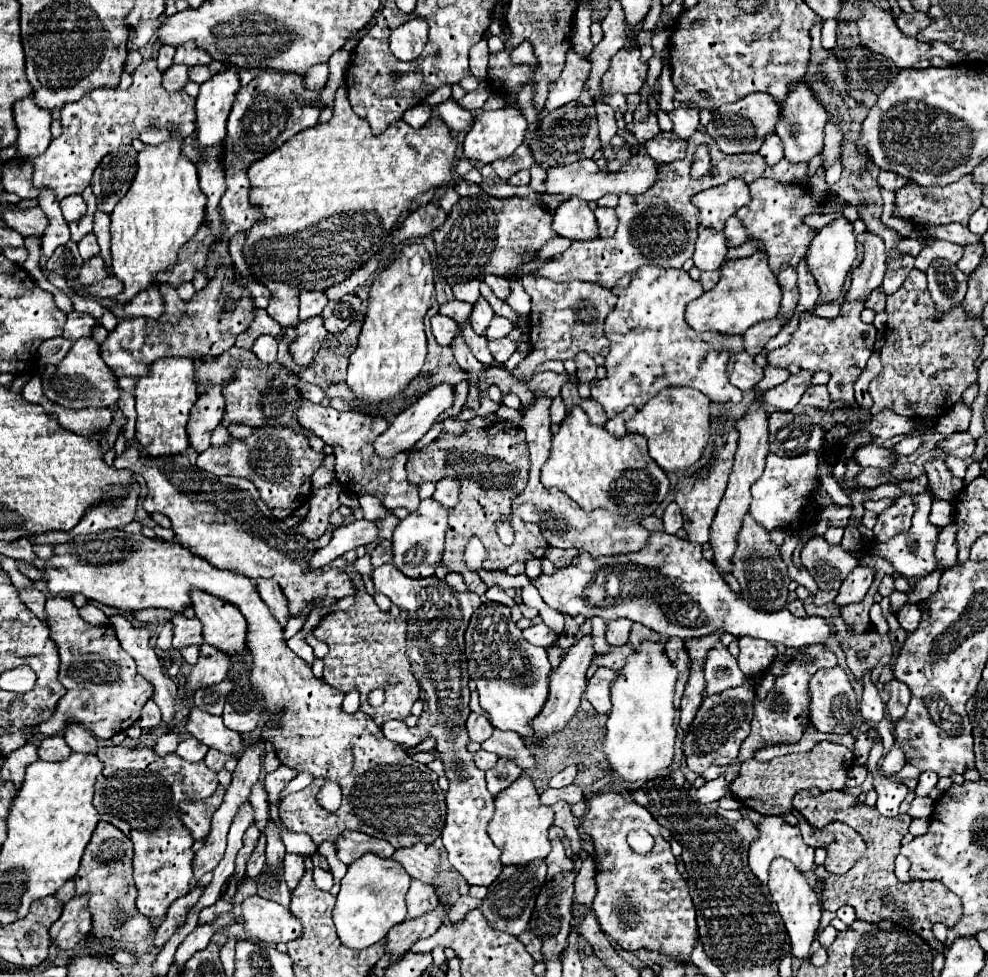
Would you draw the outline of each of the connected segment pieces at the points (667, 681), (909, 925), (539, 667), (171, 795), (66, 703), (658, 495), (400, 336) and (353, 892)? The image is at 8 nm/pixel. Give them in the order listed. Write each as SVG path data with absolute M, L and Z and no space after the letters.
M642 639L634 653L626 659L618 677L612 681L610 697L612 711L608 713L608 731L604 741L604 755L610 761L610 769L626 789L640 787L648 779L654 779L672 763L674 757L674 685L676 667L664 653L664 643Z
M798 791L792 799L792 807L800 811L808 823L826 825L832 821L842 821L850 825L856 833L862 835L866 843L866 853L856 861L856 865L844 875L832 875L824 865L816 867L816 879L824 883L822 887L822 907L826 911L838 911L842 905L850 905L856 911L856 917L868 923L892 921L906 929L916 931L926 943L934 941L932 927L934 923L946 925L946 915L958 915L960 897L948 891L942 883L936 881L910 881L902 883L894 875L894 859L900 851L900 841L908 833L910 815L898 813L896 817L884 817L878 809L860 805L854 795L844 791L826 791L814 797L810 791Z
M482 603L470 619L470 625L466 629L466 659L468 659L468 673L470 679L476 681L478 693L480 693L480 707L488 713L488 721L500 729L500 731L514 731L518 733L526 745L542 745L534 743L534 731L530 721L542 711L546 699L548 699L548 679L550 679L550 661L546 657L544 647L534 647L530 645L524 637L522 631L516 627L516 623L510 619L510 607L504 607L500 603Z
M100 747L98 757L104 761L104 771L96 779L96 793L94 793L94 807L98 809L100 817L114 827L118 827L130 841L134 843L134 881L138 889L136 907L146 917L164 919L168 907L178 897L184 897L190 891L190 883L194 879L192 873L192 859L194 851L190 849L194 839L188 835L188 829L180 825L178 811L180 801L200 801L208 795L212 795L218 787L218 777L212 769L206 767L204 761L188 763L180 759L176 753L170 753L166 757L158 757L154 749L148 747Z
M48 597L44 611L50 637L60 651L58 679L66 687L66 695L58 701L58 709L52 719L42 723L36 731L40 735L56 735L72 717L82 727L88 727L88 731L96 737L110 739L112 735L134 725L154 689L136 673L134 659L122 651L112 627L94 627L84 623L68 597Z
M572 407L570 413L560 423L560 431L552 437L550 459L542 467L540 481L546 489L558 487L560 491L564 491L584 511L594 511L594 509L618 511L618 513L626 515L630 521L652 515L670 489L670 481L668 481L666 473L648 455L648 445L646 445L644 435L626 433L624 439L616 439L614 435L608 435L608 431L604 431L604 427L594 427L590 423L588 415L582 411L582 407Z
M422 243L404 245L390 267L370 285L364 325L358 337L358 347L350 355L348 387L370 403L380 403L402 391L416 379L426 361L424 315L434 305L434 273L430 253Z
M372 853L362 855L348 867L340 883L340 893L334 907L334 925L342 945L350 949L366 949L406 919L406 891L410 887L410 875L392 859L380 859Z

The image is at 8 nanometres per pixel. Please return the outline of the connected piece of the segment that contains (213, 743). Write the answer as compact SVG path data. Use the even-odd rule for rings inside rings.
M192 707L186 723L186 731L192 733L196 739L200 739L204 745L218 749L222 753L236 755L244 749L240 733L228 729L222 723L222 717L210 715L198 707Z

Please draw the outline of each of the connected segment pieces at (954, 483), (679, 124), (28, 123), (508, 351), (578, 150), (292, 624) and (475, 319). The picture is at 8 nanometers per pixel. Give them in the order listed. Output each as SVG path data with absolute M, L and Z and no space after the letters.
M944 459L926 461L924 471L928 475L928 481L930 481L930 487L932 487L934 497L942 497L943 500L952 501L962 491L962 487L964 487L962 479L956 479L948 471Z
M680 105L678 109L670 113L670 119L674 121L674 133L680 139L690 139L694 131L698 129L698 109L696 107Z
M32 95L14 103L14 121L20 131L18 135L18 151L22 155L40 155L48 149L50 135L50 111L36 107Z
M508 337L488 341L488 347L490 347L490 351L492 351L492 355L494 355L494 359L496 359L498 363L508 361L508 357L510 357L510 355L516 351L516 345L514 345L514 343L512 343Z
M584 89L580 99L574 103L568 103L556 111L550 111L540 119L540 131L528 131L526 135L528 147L532 151L532 157L542 167L554 167L554 165L568 165L576 163L580 159L592 157L600 149L598 139L598 123L596 123L596 111L594 101Z
M300 615L300 617L290 617L290 621L288 621L286 629L284 629L284 639L288 641L292 635L296 635L296 633L302 629L304 621L306 621L306 617L304 617L304 615Z
M480 297L480 299L472 305L470 325L472 325L472 329L474 329L478 335L484 335L484 331L488 329L492 317L494 317L494 311L492 311L490 303L488 303L484 297Z

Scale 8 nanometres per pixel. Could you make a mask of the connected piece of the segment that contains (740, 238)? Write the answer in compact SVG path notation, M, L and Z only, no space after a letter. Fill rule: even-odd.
M728 217L726 227L724 227L724 237L726 237L726 245L728 247L738 247L744 241L748 241L744 225L738 221L738 217Z

